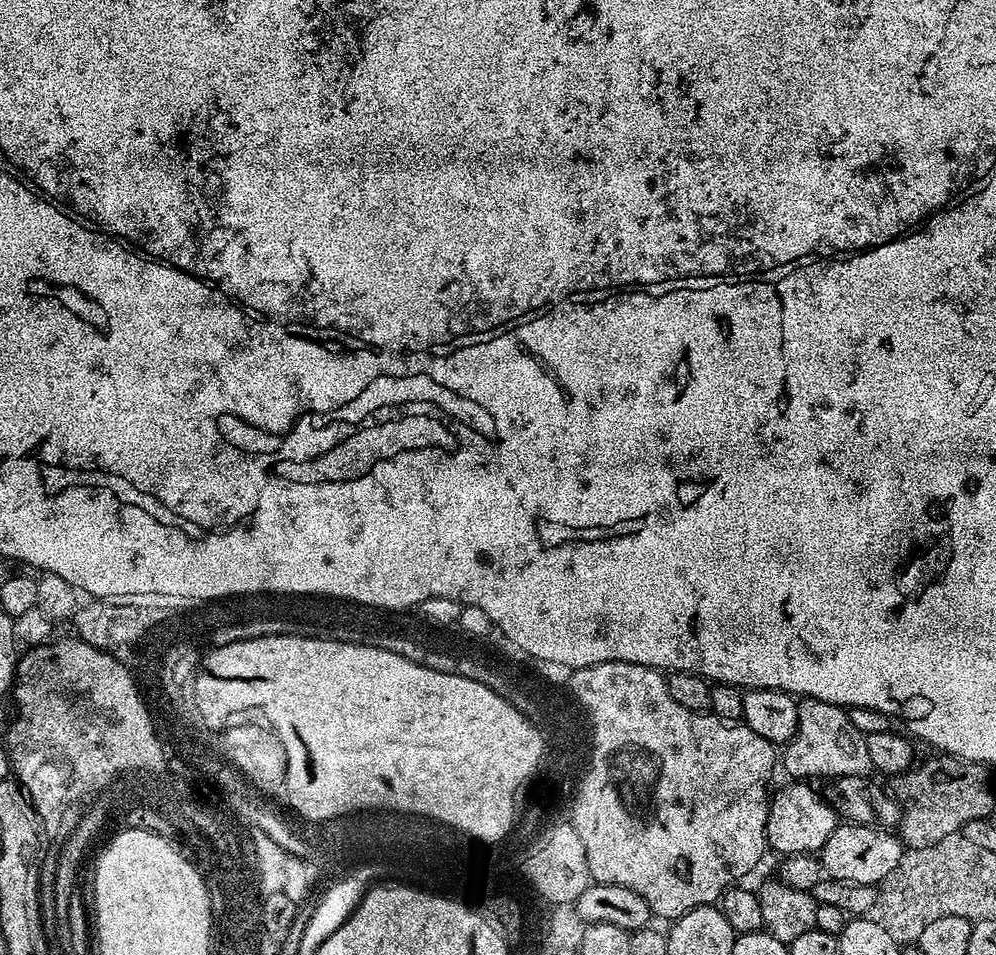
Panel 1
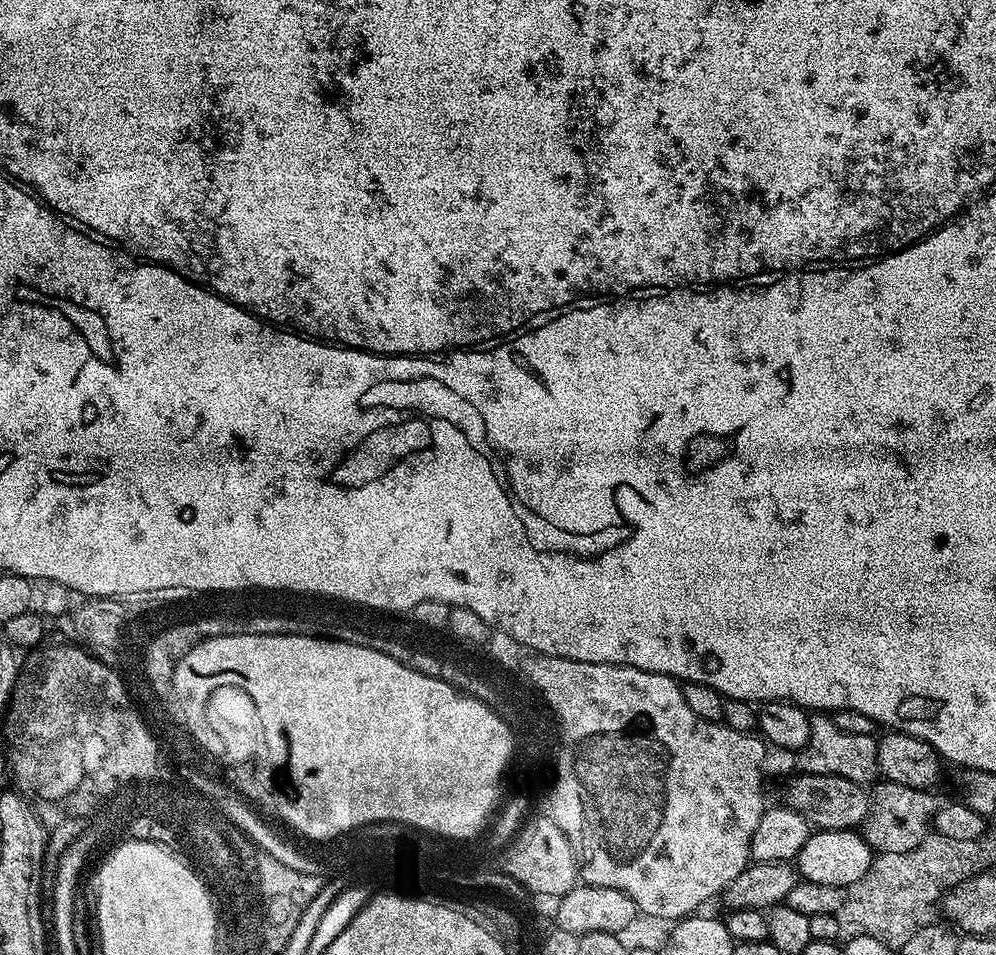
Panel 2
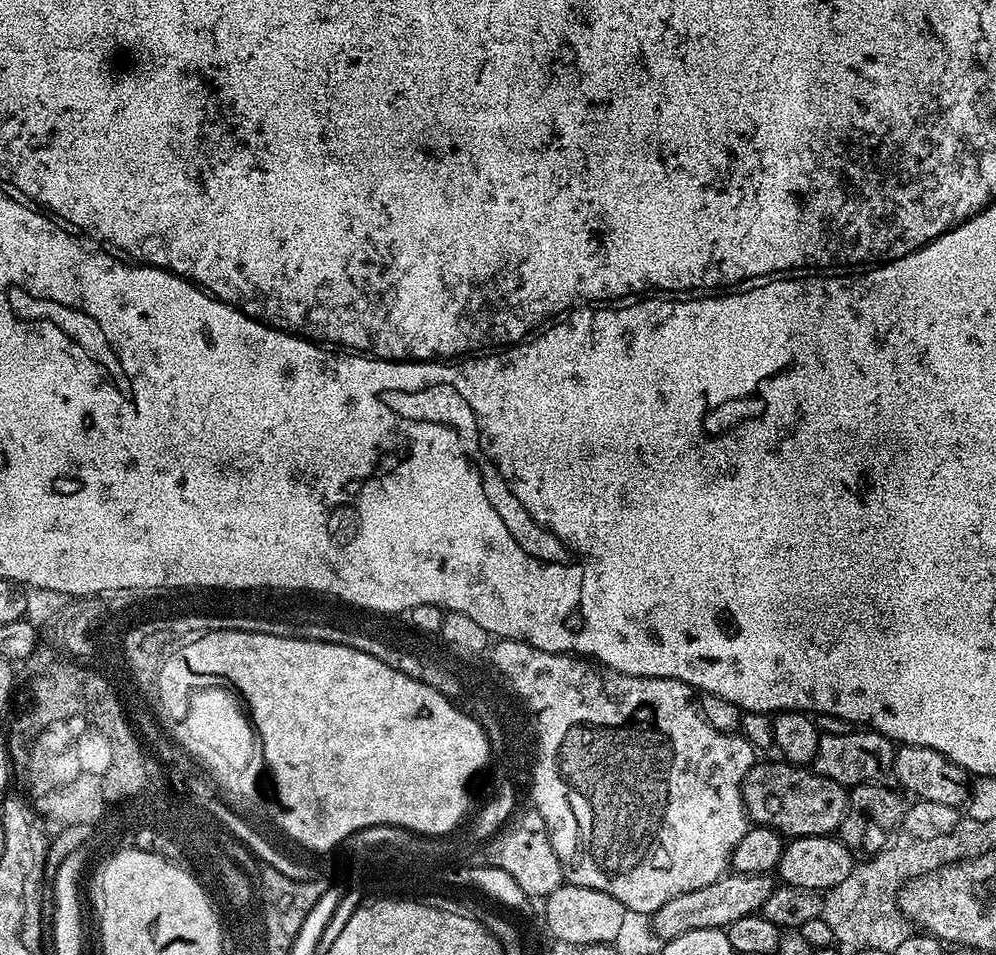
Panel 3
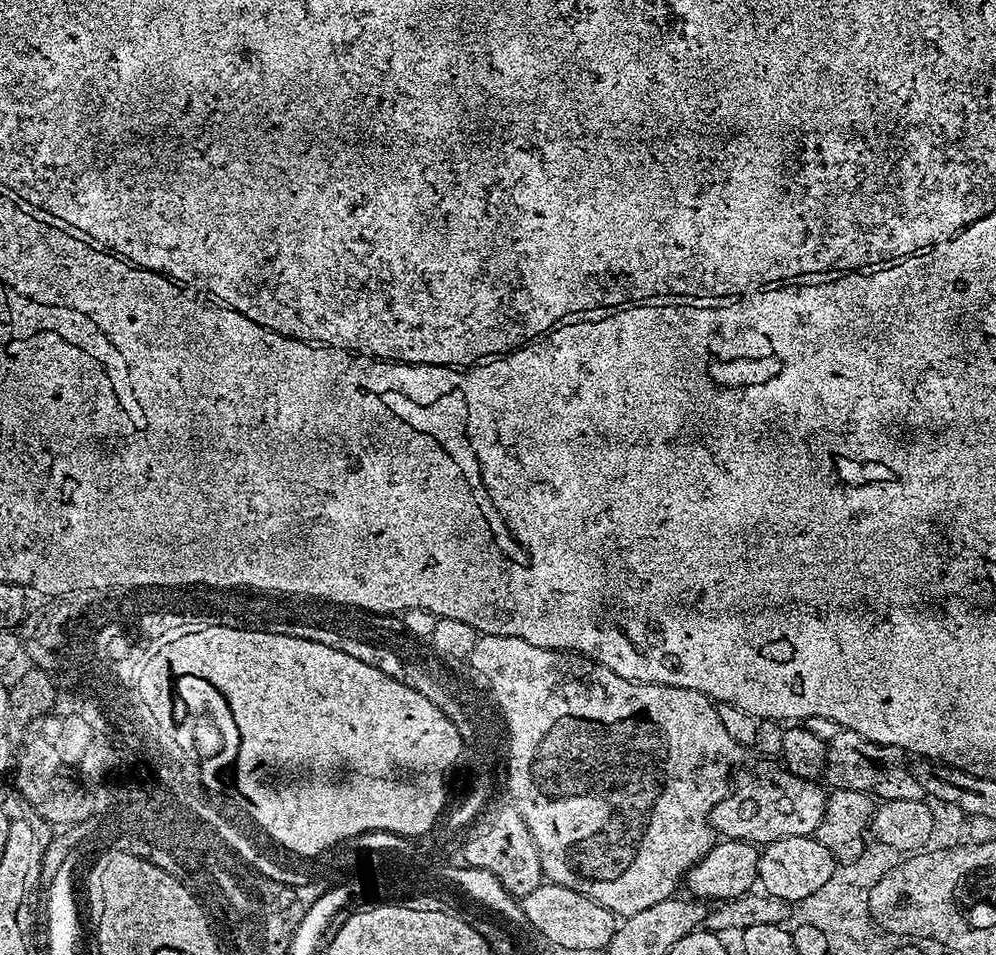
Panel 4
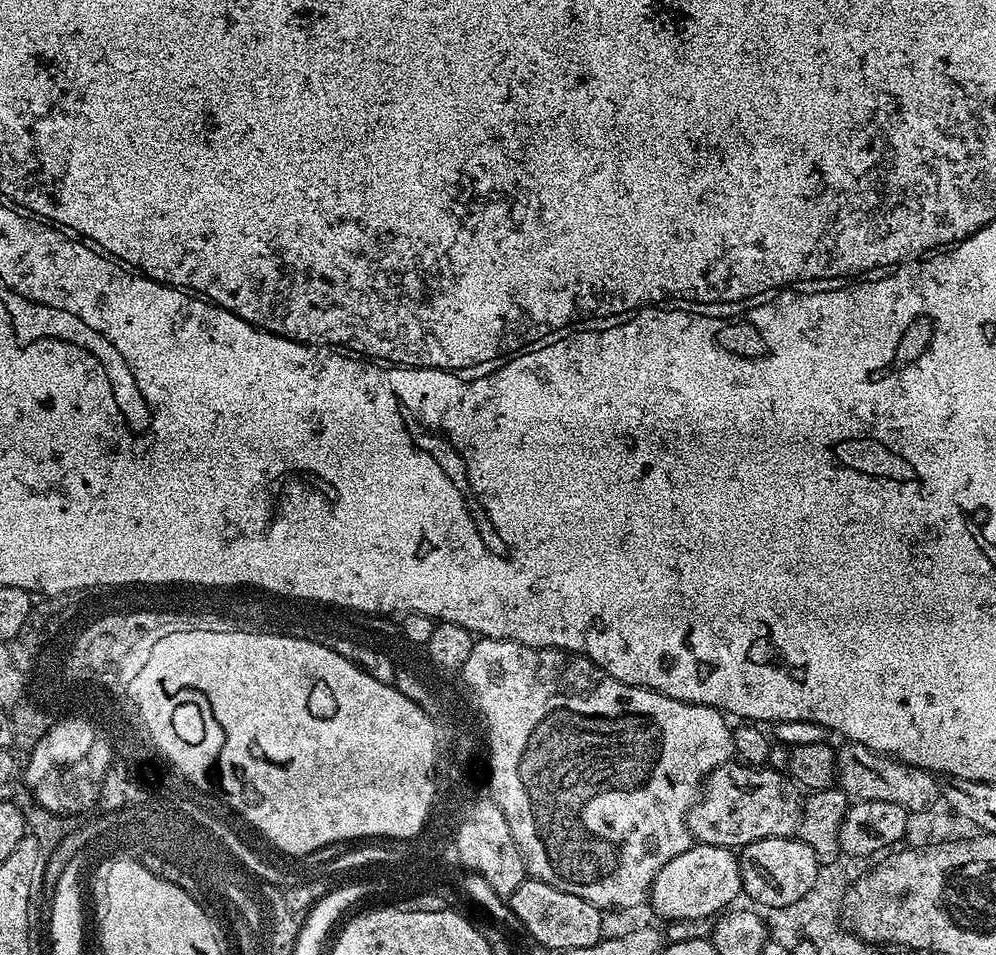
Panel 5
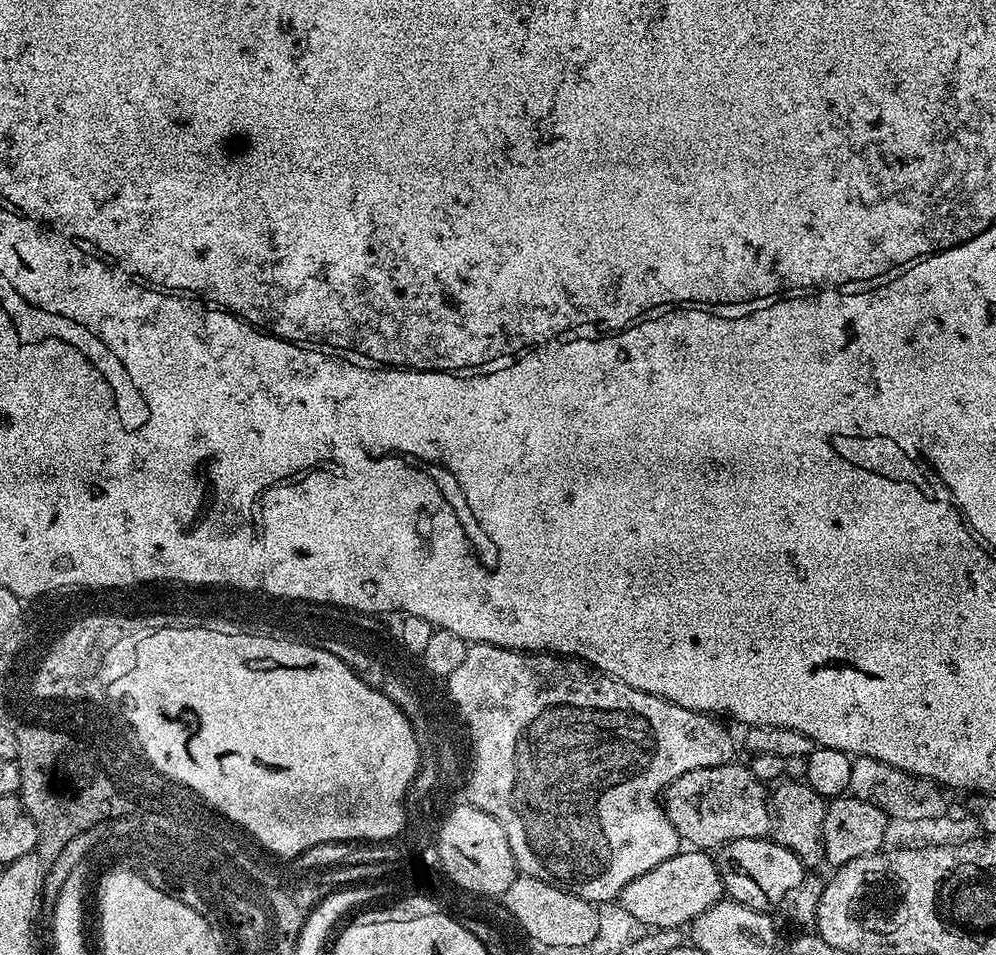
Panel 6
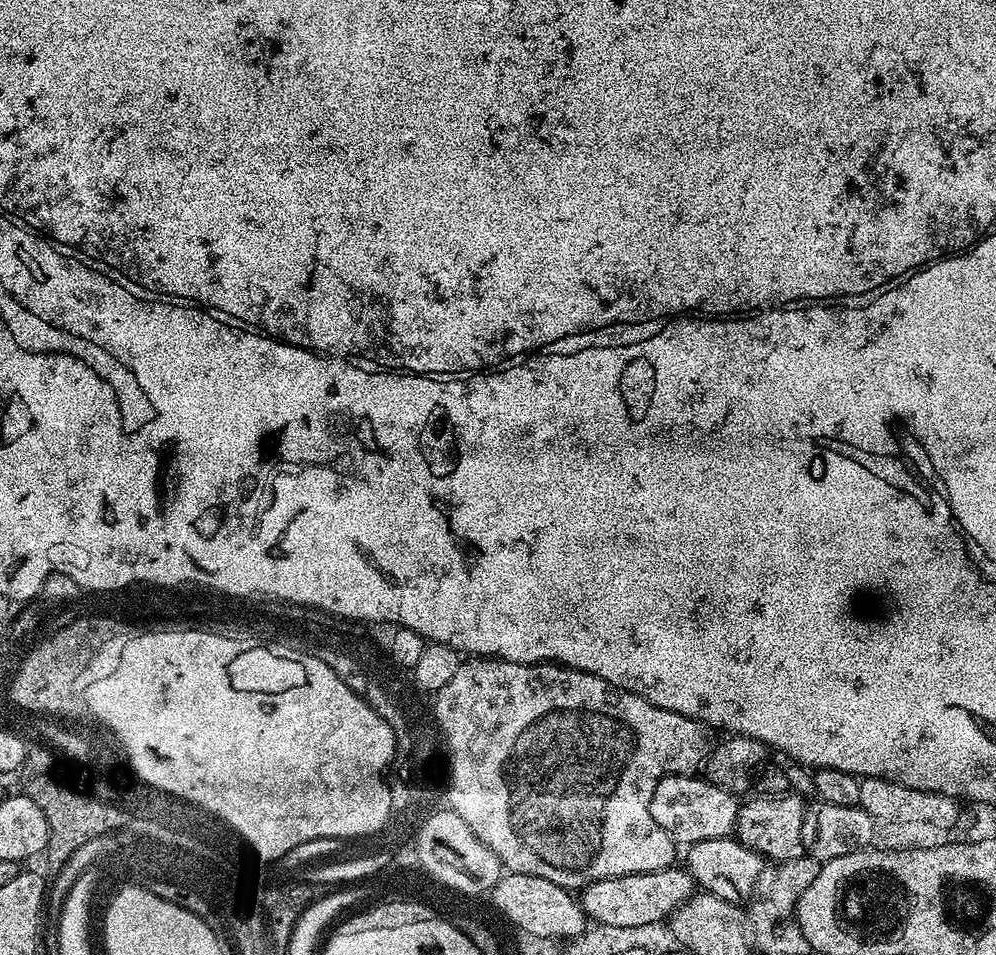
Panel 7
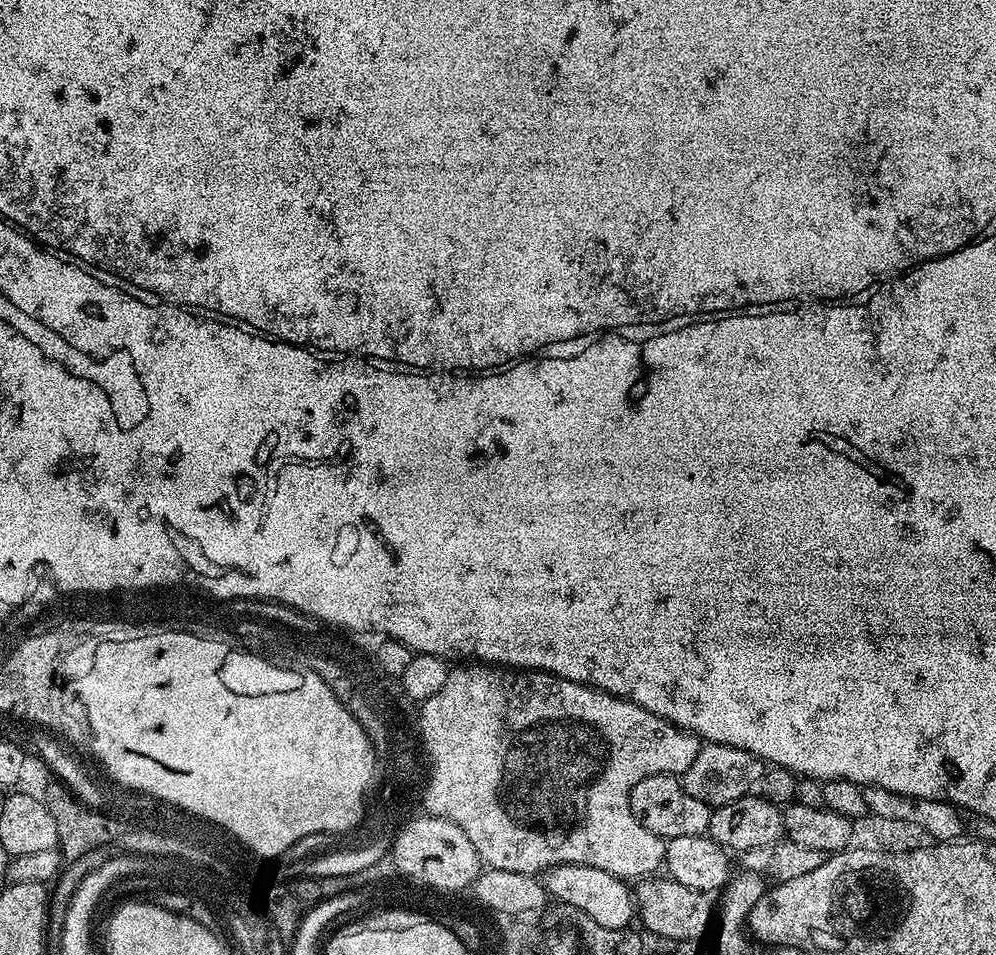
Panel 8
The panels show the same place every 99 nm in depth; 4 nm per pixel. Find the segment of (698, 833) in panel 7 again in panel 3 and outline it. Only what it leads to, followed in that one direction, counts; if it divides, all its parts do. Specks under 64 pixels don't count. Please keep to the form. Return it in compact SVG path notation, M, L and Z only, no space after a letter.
M787 762L780 764L753 764L746 774L740 793L744 795L744 808L748 812L748 819L753 825L762 828L772 828L785 838L798 836L831 836L839 833L840 824L848 813L848 792L845 785L837 780L827 780L815 770L804 766L797 766Z

